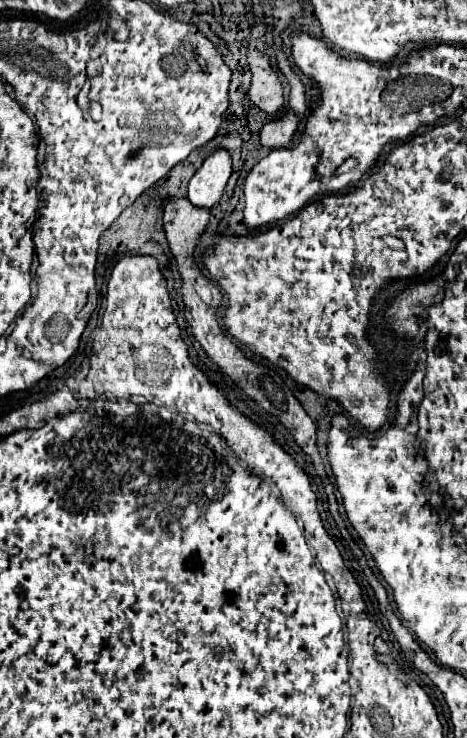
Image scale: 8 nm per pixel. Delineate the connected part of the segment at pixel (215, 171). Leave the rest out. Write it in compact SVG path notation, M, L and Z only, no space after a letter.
M218 150L216 154L208 156L202 168L196 170L188 182L188 200L200 208L212 208L220 200L230 174L232 160L226 150Z

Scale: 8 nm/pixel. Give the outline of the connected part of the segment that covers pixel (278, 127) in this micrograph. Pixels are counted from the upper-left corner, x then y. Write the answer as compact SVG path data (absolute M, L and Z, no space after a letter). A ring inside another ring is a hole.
M286 114L282 118L276 118L268 124L264 124L264 128L260 130L260 142L266 148L288 148L294 140L296 128L298 128L300 118Z

